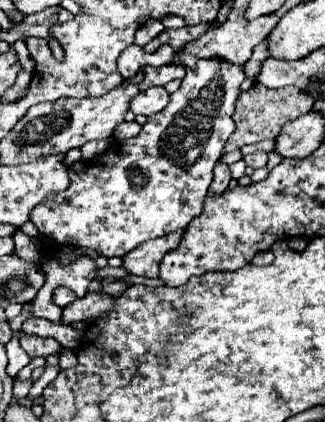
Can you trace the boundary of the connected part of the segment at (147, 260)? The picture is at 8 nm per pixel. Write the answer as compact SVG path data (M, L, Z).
M183 230L171 232L169 236L163 236L159 240L149 240L139 244L139 248L133 248L131 252L127 252L127 256L123 256L123 268L133 276L157 278L159 262L171 248L177 248L181 234Z

